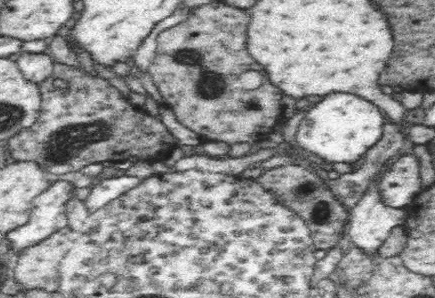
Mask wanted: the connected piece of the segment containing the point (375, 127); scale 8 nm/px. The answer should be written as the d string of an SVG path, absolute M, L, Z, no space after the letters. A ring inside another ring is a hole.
M329 92L314 104L306 108L306 114L300 121L296 139L302 149L321 157L329 163L351 163L357 162L365 157L366 152L381 138L382 125L386 123L383 112L372 102L347 92Z

